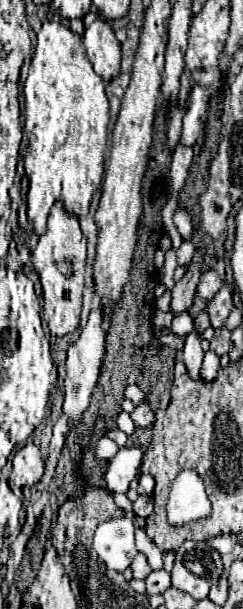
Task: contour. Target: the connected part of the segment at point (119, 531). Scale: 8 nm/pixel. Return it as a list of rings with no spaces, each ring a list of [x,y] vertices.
[[[118,518],[102,522],[94,534],[94,550],[100,560],[116,572],[124,572],[134,560],[134,524],[130,518]]]

